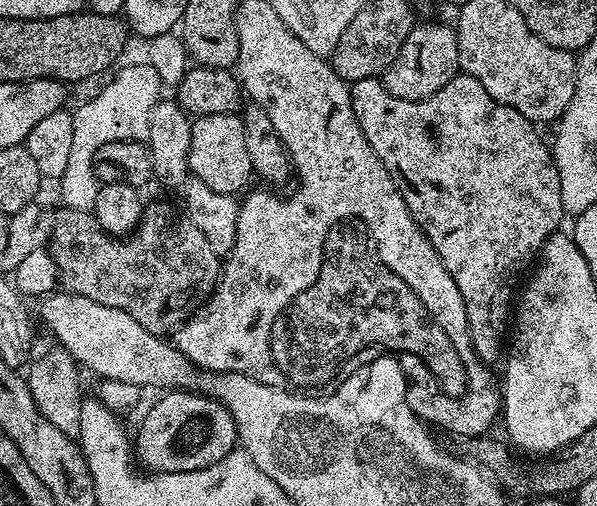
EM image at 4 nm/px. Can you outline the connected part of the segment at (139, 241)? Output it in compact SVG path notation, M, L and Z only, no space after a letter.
M148 203L134 232L120 238L110 236L99 225L94 211L82 212L79 208L82 207L67 206L59 217L54 217L49 241L51 257L57 262L59 278L66 291L93 298L93 302L101 302L101 306L113 306L113 310L125 310L129 318L137 318L145 330L160 338L174 333L215 291L221 256L213 252L208 239L186 215L178 216L167 204Z

